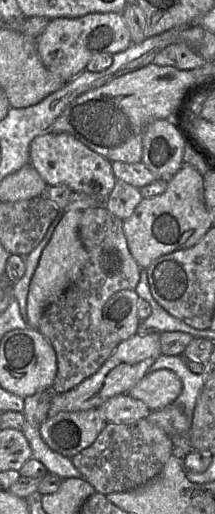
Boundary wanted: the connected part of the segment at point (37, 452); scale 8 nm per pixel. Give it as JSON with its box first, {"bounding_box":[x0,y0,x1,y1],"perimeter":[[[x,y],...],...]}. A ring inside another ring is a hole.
{"bounding_box":[23,422,82,479],"perimeter":[[[25,422],[23,429],[32,450],[32,458],[40,461],[50,474],[62,479],[82,478],[82,474],[74,466],[72,459],[53,451],[42,439],[39,427]]]}

